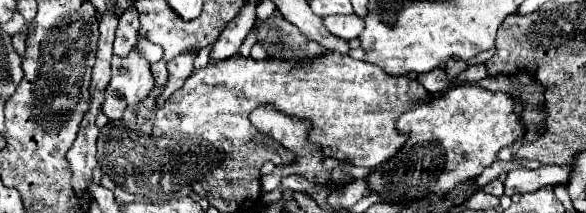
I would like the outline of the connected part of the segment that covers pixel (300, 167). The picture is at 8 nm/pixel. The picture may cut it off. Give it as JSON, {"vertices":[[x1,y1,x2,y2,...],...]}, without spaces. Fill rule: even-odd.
{"vertices":[[265,104,265,106,257,106,253,112,251,112,251,124,255,130,259,130,259,134,263,136,269,136,273,138,275,142,279,142,283,148,287,148,289,152,295,154,293,162,289,164,281,164,281,166,275,166,273,174,279,176,279,178,285,178,285,176,303,176,309,184,315,184,315,186,321,186,321,188,327,188,329,192,337,192,343,188,341,182,335,182,333,176,331,176,331,170,327,170,323,166,325,162,325,154,323,154,323,148,315,142,309,140,309,130,311,130,311,122,309,120,301,120,301,118,295,118,295,116,289,116,289,114,283,114,279,110,275,110,275,106,271,104]]}

